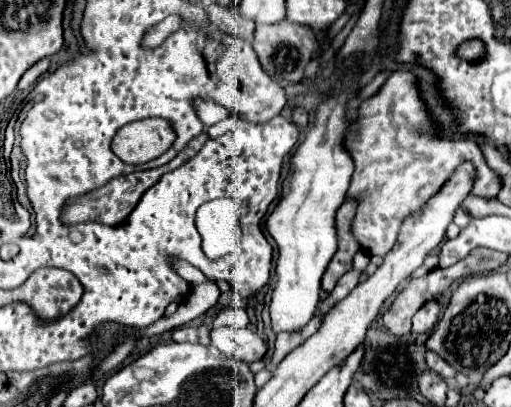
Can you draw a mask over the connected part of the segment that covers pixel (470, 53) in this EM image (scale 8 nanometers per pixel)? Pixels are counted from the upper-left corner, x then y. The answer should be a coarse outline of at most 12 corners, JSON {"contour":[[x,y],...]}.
{"contour":[[478,39],[464,41],[458,47],[458,57],[478,61],[486,47]]}

